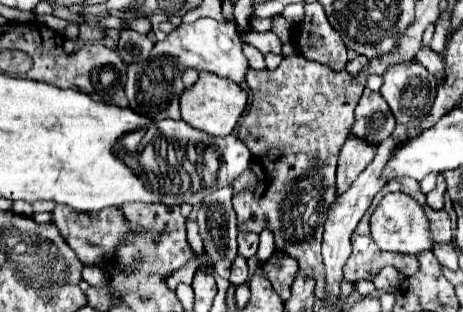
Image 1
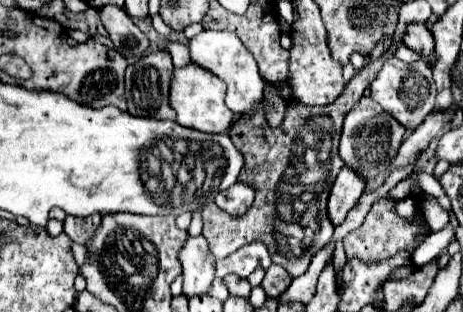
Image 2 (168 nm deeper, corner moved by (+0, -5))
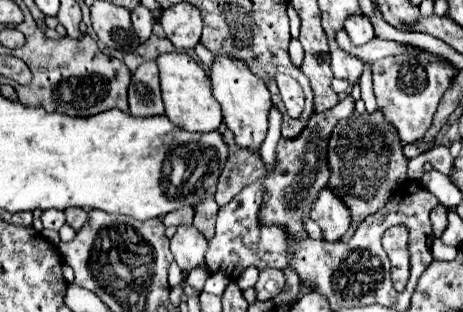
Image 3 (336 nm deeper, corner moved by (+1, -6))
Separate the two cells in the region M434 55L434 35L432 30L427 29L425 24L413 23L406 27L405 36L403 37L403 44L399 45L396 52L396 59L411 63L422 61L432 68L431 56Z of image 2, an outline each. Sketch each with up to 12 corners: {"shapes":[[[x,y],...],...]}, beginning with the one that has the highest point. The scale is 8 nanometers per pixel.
{"shapes":[[[425,24],[406,27],[403,44],[432,68],[434,35]],[[404,44],[399,45],[396,59],[407,63],[422,60],[421,55]]]}

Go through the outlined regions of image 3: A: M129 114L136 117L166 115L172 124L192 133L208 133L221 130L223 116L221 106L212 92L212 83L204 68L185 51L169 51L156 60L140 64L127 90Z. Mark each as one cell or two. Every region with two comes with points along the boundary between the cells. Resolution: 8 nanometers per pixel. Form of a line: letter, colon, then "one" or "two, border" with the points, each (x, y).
A: two, border (155, 60), (160, 97), (165, 114)

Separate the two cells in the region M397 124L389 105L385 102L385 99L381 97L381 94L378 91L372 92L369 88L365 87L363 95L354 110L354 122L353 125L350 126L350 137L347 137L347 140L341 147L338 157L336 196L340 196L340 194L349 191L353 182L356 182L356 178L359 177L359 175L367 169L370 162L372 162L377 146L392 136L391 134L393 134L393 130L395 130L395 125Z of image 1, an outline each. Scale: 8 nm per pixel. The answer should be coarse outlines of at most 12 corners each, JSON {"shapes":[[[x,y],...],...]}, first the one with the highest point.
{"shapes":[[[364,88],[350,137],[379,146],[397,121],[381,94]],[[347,137],[338,157],[336,196],[349,191],[376,146]]]}

